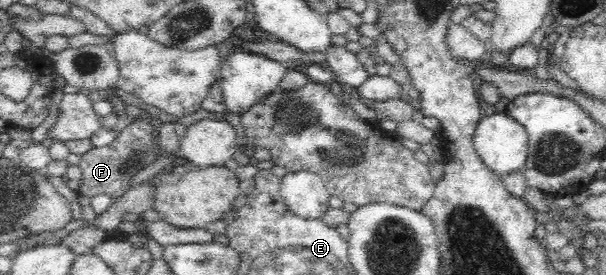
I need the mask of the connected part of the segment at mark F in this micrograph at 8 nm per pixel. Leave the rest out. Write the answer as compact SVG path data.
M139 108L139 114L133 116L125 128L118 131L117 138L105 147L93 147L81 155L78 166L81 179L78 181L78 194L93 198L106 194L112 202L120 199L132 187L131 180L139 170L153 164L161 156L159 129L164 122L159 117Z

